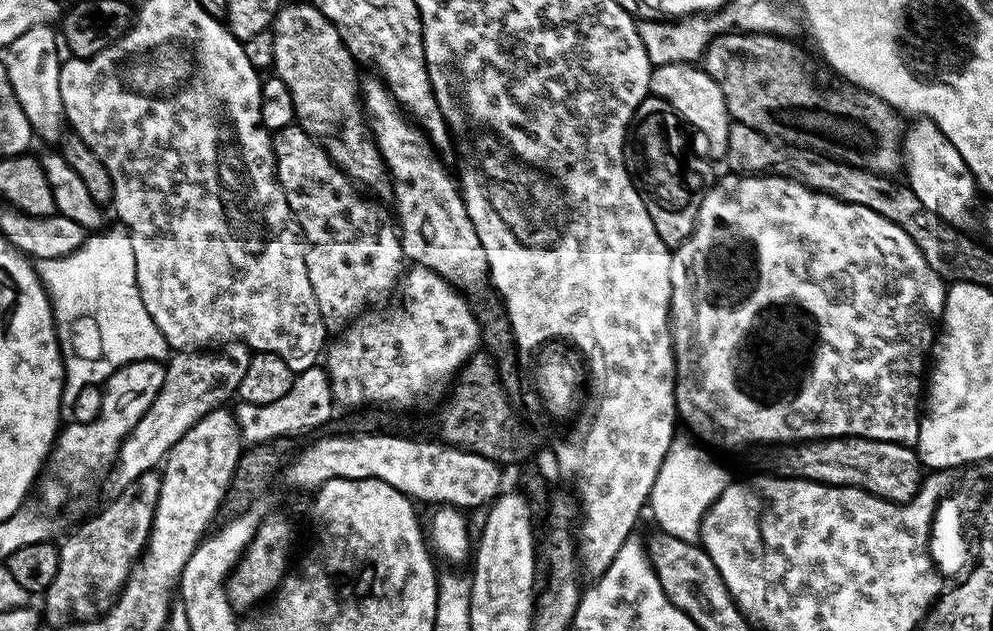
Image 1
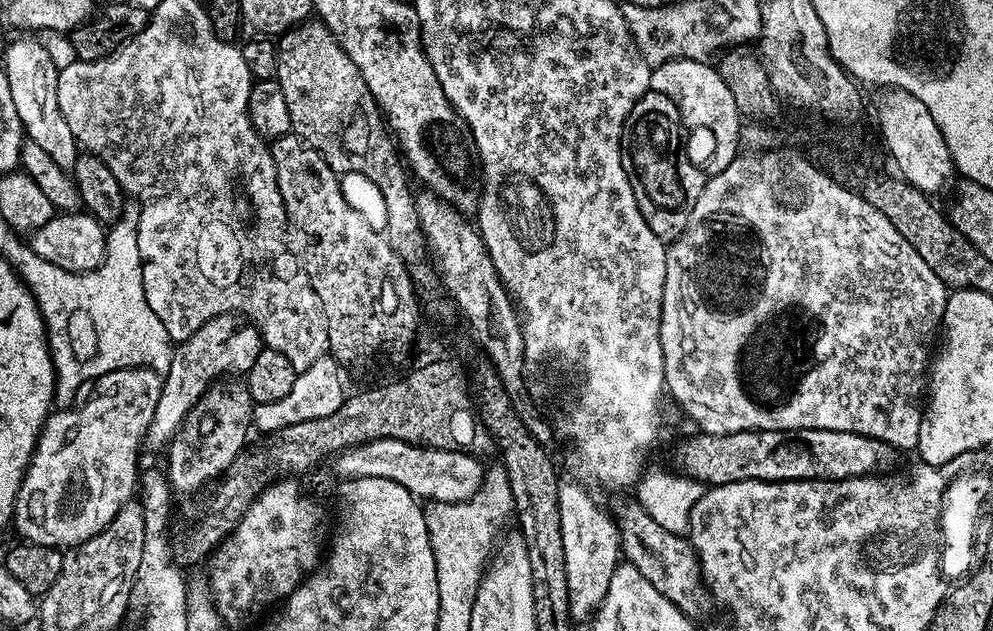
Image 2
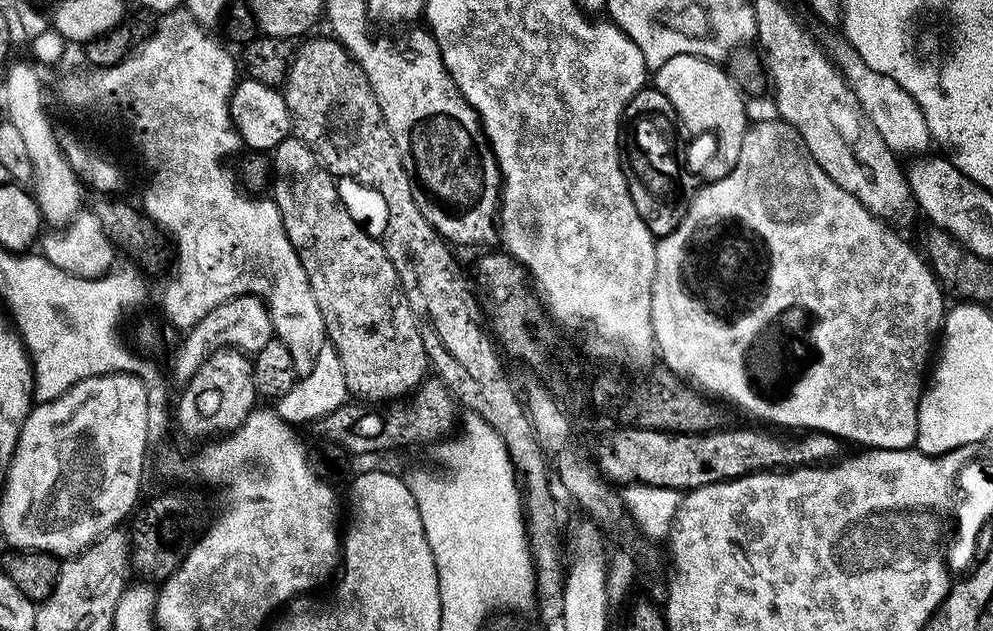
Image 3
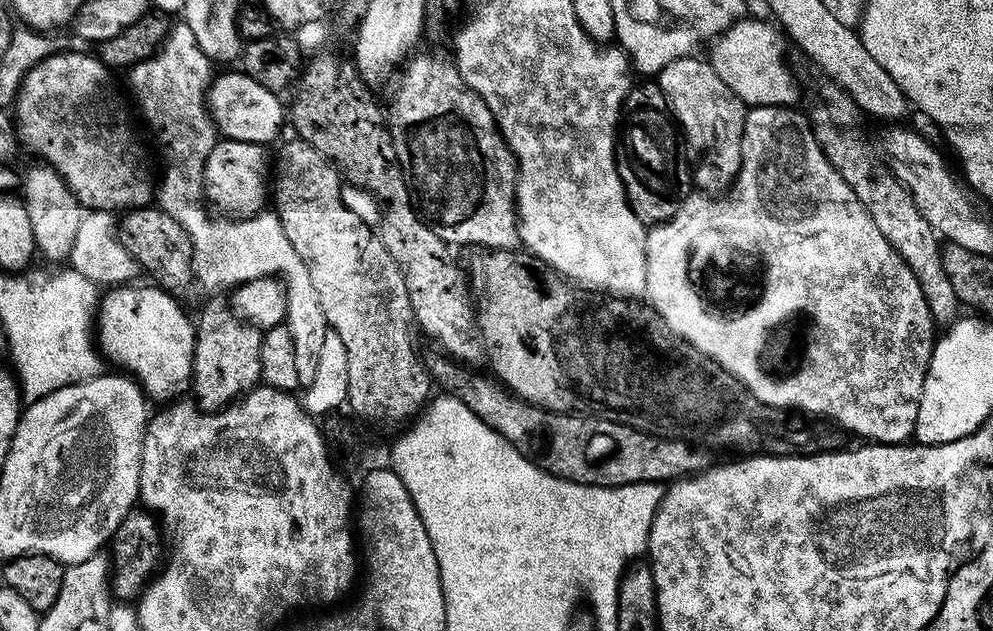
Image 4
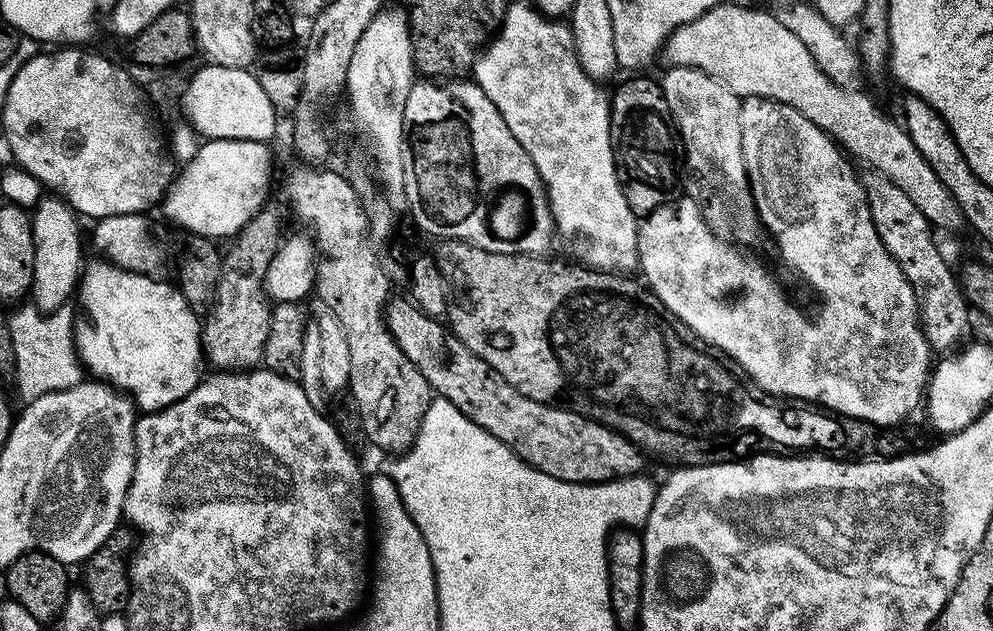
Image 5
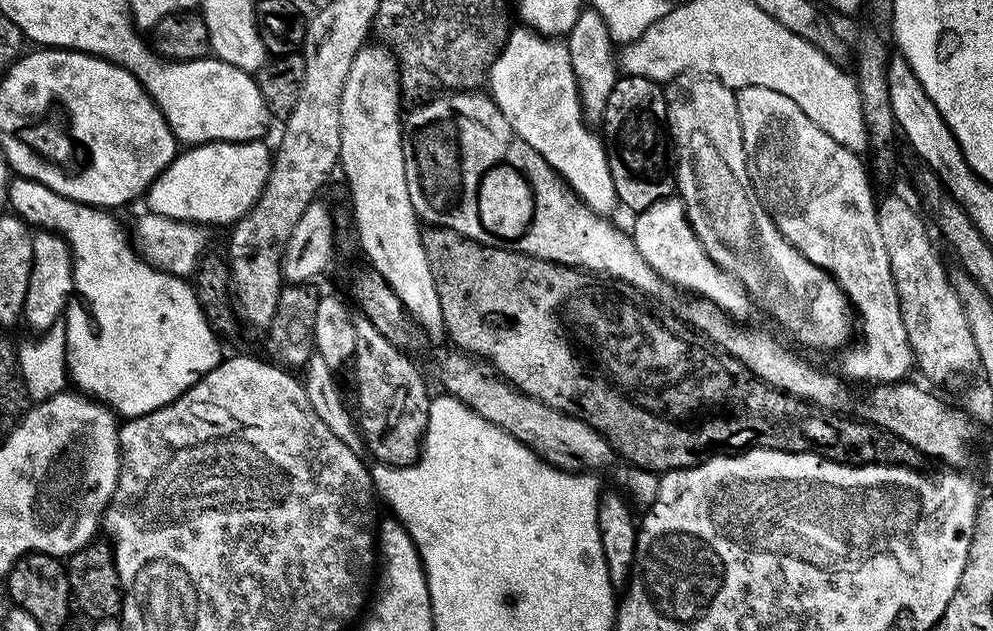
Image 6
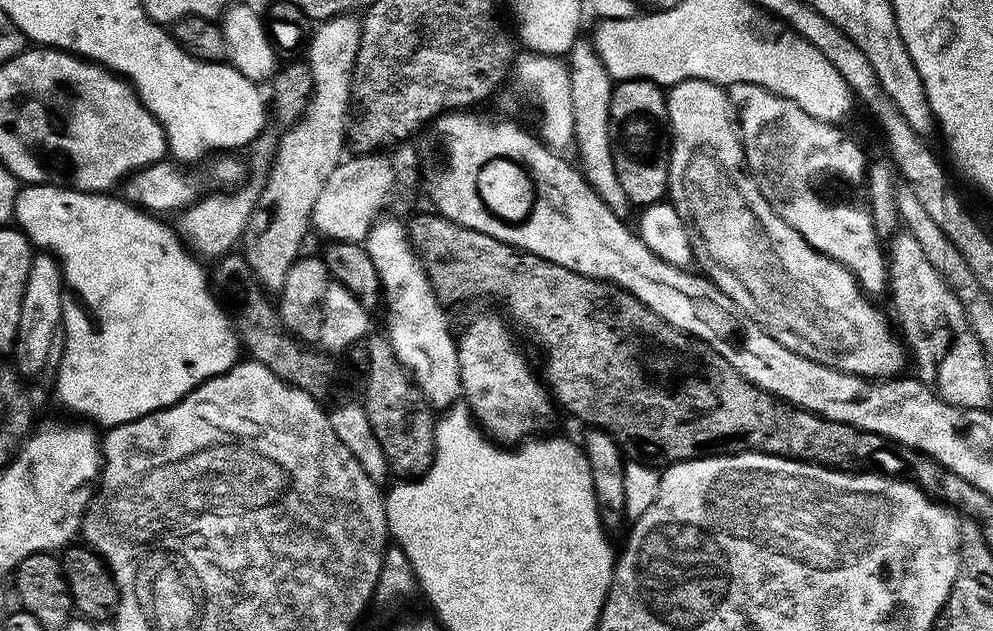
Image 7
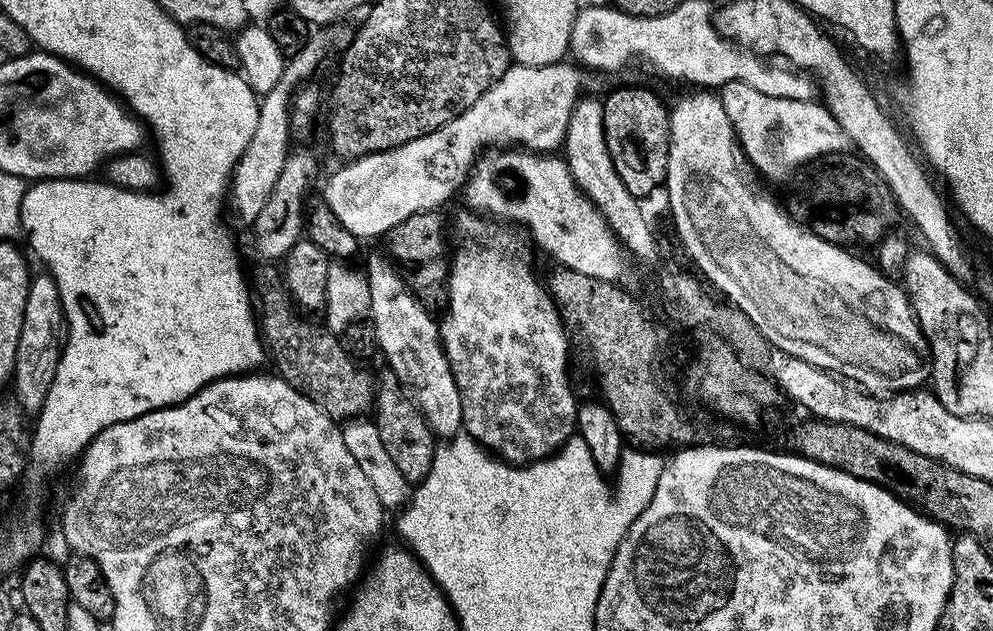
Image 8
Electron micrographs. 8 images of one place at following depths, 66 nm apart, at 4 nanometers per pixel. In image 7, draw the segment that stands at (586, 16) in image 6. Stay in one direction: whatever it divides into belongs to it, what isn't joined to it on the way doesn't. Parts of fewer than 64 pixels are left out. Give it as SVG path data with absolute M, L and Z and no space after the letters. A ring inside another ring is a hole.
M578 38L566 57L570 78L570 106L574 114L574 152L580 155L578 167L588 179L588 184L615 212L623 213L629 207L626 190L618 182L614 170L614 154L610 146L610 98L614 81L611 74L602 66L602 58L594 50L591 39Z

